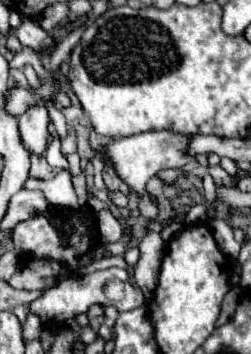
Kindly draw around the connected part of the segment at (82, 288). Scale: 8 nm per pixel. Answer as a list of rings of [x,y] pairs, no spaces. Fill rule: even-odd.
[[[110,267],[110,269],[104,269],[104,271],[96,271],[92,275],[86,275],[82,279],[72,279],[72,277],[60,279],[54,287],[50,287],[44,293],[44,297],[36,299],[30,305],[30,309],[34,313],[38,313],[46,325],[62,325],[64,321],[68,321],[68,319],[72,319],[72,317],[76,317],[80,313],[86,313],[88,307],[92,307],[92,305],[114,305],[118,311],[132,311],[136,307],[142,307],[144,299],[142,299],[142,291],[138,291],[138,285],[134,283],[134,279],[132,279],[128,269]],[[112,279],[118,279],[124,285],[124,297],[118,299],[118,301],[112,301],[112,299],[106,297],[106,285]]]

